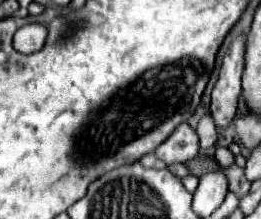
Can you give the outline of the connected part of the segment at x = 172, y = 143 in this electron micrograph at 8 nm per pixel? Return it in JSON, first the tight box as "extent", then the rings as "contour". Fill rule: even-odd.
{"extent":[154,121,198,165],"contour":[[[184,121],[184,123],[180,123],[180,127],[176,127],[176,131],[154,153],[166,165],[184,163],[188,159],[194,159],[196,153],[198,153],[198,135]]]}

